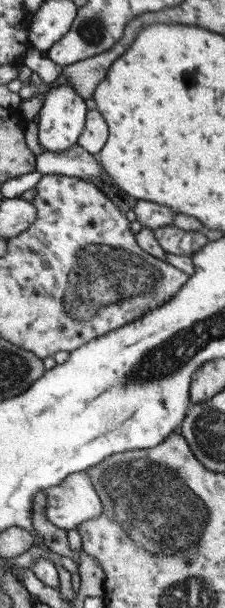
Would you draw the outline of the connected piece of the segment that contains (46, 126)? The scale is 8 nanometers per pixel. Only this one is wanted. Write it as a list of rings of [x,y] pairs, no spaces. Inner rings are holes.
[[[70,85],[55,86],[46,93],[43,107],[38,113],[38,140],[45,151],[65,152],[78,142],[89,111],[85,101]]]

